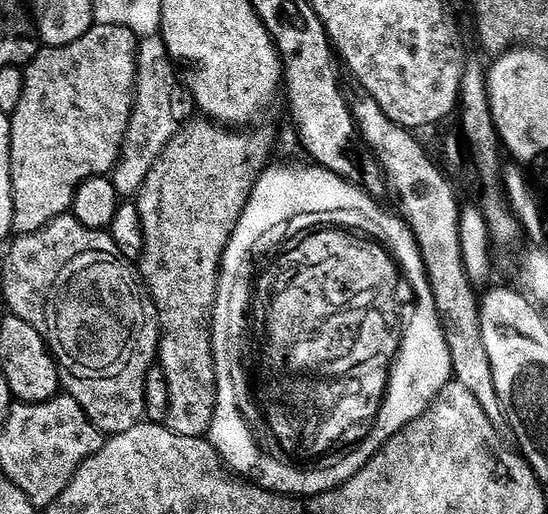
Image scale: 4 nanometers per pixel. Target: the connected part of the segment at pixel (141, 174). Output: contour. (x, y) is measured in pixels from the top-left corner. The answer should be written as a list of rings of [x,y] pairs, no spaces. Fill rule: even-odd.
[[[146,36],[139,41],[136,49],[136,91],[132,101],[132,117],[128,123],[128,138],[124,142],[120,159],[110,173],[117,197],[132,198],[139,193],[162,150],[189,119],[188,108],[180,101],[176,71],[178,72],[177,65],[166,50],[161,36]]]

